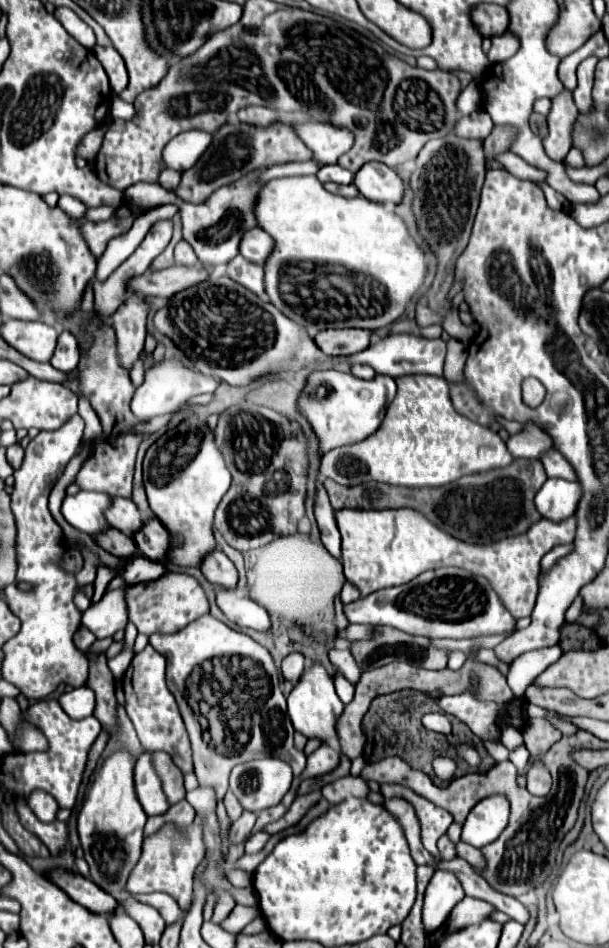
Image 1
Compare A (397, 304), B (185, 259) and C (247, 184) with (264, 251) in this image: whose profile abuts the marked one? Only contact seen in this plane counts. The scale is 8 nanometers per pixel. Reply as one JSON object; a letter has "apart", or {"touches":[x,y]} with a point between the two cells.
{"A":{"touches":[271,239]},"B":"apart","C":{"touches":[244,234]}}

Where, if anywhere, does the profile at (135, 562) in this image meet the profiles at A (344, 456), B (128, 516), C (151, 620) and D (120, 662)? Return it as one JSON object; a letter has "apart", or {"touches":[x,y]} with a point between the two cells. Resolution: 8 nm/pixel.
{"A":"apart","B":"apart","C":{"touches":[147,581]},"D":"apart"}

